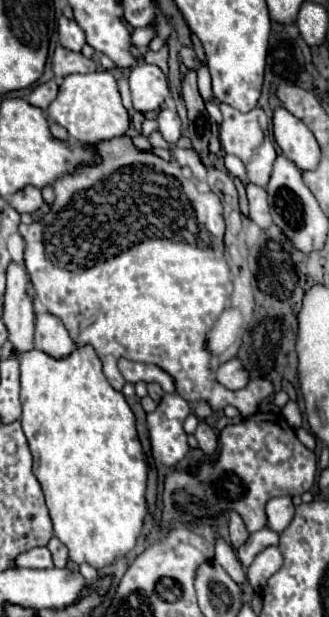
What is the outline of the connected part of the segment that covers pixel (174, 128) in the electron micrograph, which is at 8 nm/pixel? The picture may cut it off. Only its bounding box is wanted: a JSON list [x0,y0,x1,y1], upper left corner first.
[156,109,182,143]

